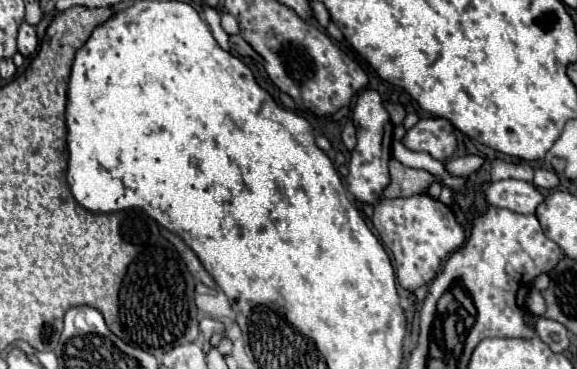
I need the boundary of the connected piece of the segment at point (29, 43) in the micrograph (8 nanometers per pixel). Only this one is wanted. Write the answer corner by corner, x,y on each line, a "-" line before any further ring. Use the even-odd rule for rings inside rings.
23,23
19,27
19,39
17,39
17,43
19,43
19,53
23,57
34,55
39,47
39,39
35,27
29,25
29,23

